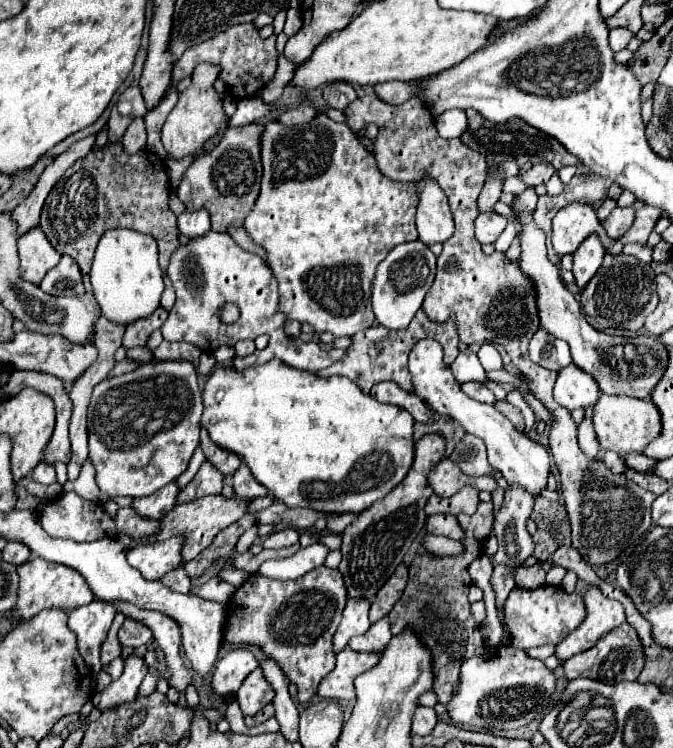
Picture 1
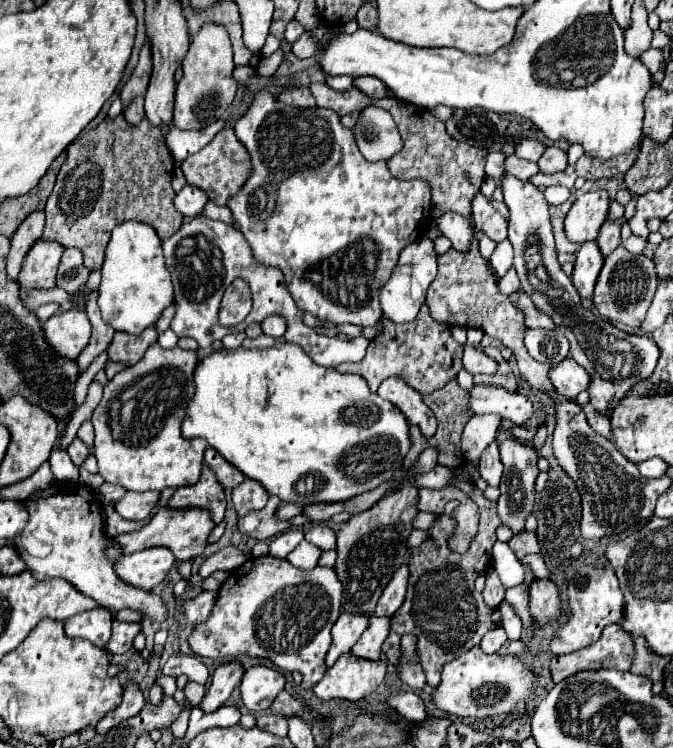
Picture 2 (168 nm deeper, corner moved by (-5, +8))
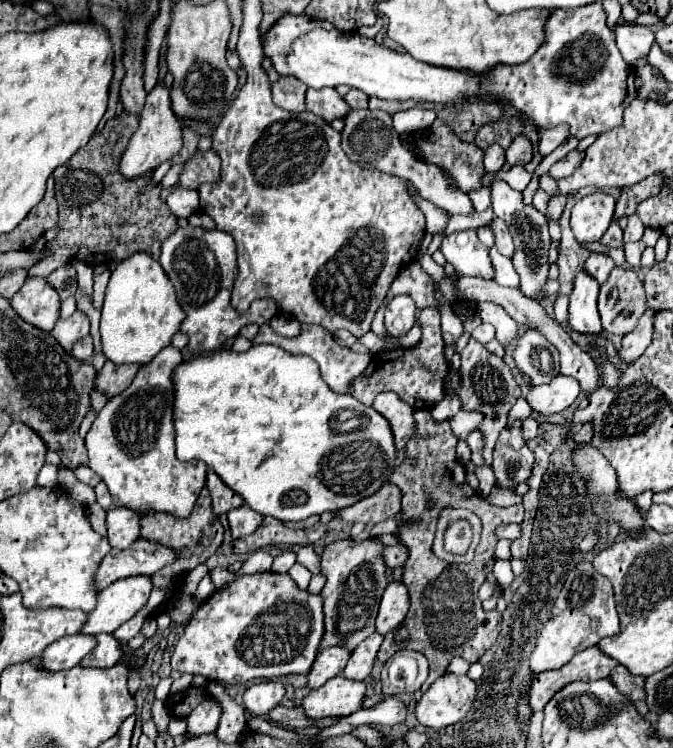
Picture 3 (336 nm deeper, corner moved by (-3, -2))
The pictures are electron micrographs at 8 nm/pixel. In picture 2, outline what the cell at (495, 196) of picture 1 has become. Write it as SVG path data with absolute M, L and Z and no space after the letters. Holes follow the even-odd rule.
M499 150L489 152L489 156L487 156L487 166L485 166L487 176L493 176L495 180L503 178L503 176L505 176L505 174L503 174L503 160L505 160L505 154L503 154L503 152L499 152Z

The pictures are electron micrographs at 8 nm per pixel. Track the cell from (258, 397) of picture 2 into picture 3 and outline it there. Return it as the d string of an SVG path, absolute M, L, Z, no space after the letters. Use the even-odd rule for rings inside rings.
M259 344L249 348L243 354L235 354L233 350L219 350L215 354L205 354L205 356L195 356L189 362L183 362L181 366L175 368L173 374L175 382L175 442L177 442L177 458L187 462L191 458L203 460L209 468L213 468L231 490L235 490L239 496L245 498L245 502L259 514L263 516L273 516L279 520L307 520L313 514L323 514L323 512L335 512L339 508L353 506L355 502L375 494L383 482L385 476L389 474L391 468L395 468L395 442L393 442L393 432L385 416L377 414L375 408L363 406L357 398L351 394L335 394L319 376L317 364L307 358L305 354L289 354L279 346L271 344Z

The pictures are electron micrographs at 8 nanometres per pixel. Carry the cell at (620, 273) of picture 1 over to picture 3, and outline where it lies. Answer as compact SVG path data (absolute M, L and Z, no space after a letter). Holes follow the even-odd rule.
M615 266L607 282L601 284L601 290L599 290L599 316L603 322L603 330L613 336L625 336L637 326L637 320L643 316L645 310L647 310L647 294L635 270Z

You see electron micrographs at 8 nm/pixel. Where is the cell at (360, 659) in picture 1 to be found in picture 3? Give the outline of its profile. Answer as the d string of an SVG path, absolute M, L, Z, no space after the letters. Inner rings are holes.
M335 676L323 688L311 690L311 694L303 700L303 708L311 718L327 718L327 716L349 716L361 710L365 700L367 684L359 680L349 680L345 676Z

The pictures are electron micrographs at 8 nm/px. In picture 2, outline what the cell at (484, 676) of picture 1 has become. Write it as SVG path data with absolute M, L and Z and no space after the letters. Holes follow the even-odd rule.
M477 646L455 658L453 662L445 664L441 672L441 682L431 694L431 702L451 716L485 718L513 712L517 702L527 700L535 686L537 682L533 678L533 672L525 668L515 656L489 656Z

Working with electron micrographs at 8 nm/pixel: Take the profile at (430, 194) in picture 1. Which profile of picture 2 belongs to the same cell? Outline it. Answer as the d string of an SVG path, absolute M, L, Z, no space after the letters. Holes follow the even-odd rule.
M445 212L441 218L435 220L437 226L441 228L443 236L447 236L453 244L453 250L457 252L467 252L471 240L475 238L475 228L473 222L461 214Z

